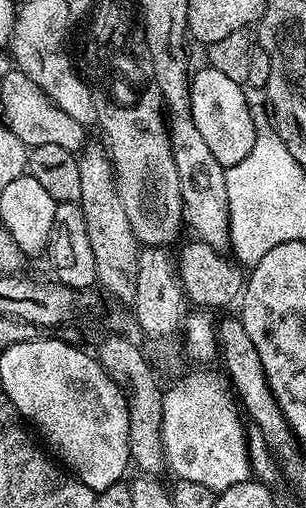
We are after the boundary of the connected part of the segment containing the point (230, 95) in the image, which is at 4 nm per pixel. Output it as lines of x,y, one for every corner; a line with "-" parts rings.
204,66
197,76
195,73
190,83
194,126
198,126
198,134
202,134
206,147
214,153
214,158
218,158
218,162
223,164
225,169
242,162
242,158
250,154
256,137
245,89
211,66

